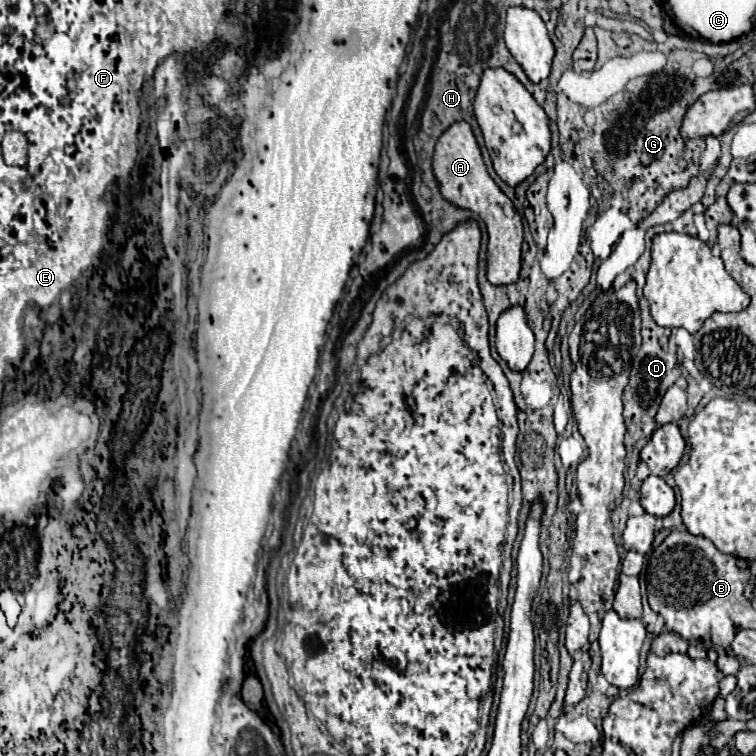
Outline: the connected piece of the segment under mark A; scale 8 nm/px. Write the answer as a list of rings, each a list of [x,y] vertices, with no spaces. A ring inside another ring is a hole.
[[[466,122],[452,124],[436,142],[432,170],[440,186],[440,194],[454,206],[472,210],[478,214],[488,228],[488,272],[486,278],[490,284],[512,284],[520,278],[520,248],[522,248],[522,218],[514,210],[510,198],[494,184],[486,172],[482,152],[478,142]]]

